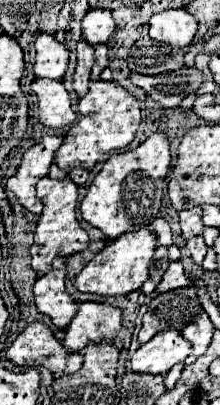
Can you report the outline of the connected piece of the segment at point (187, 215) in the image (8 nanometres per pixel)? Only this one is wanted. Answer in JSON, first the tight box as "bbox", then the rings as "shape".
{"bbox":[180,207,202,239],"shape":[[[202,207],[186,209],[180,211],[180,227],[182,227],[182,237],[192,239],[202,233]]]}

